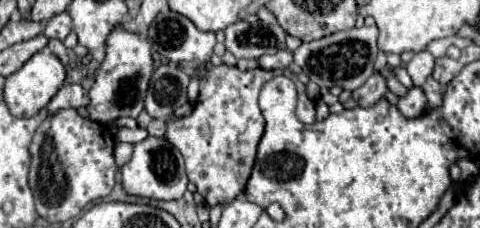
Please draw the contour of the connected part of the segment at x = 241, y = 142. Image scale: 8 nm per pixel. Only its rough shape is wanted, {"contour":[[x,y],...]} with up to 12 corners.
{"contour":[[290,69],[202,77],[194,111],[166,123],[206,207],[246,191],[264,135],[262,85],[296,83],[298,119],[314,101]]}

